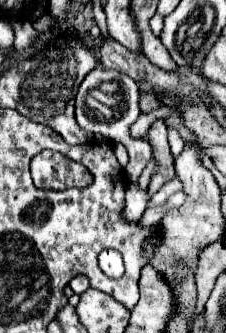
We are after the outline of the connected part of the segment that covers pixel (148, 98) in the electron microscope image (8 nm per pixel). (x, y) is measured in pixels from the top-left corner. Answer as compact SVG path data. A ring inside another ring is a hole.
M141 93L139 106L141 113L149 113L162 106L162 103L152 93Z

